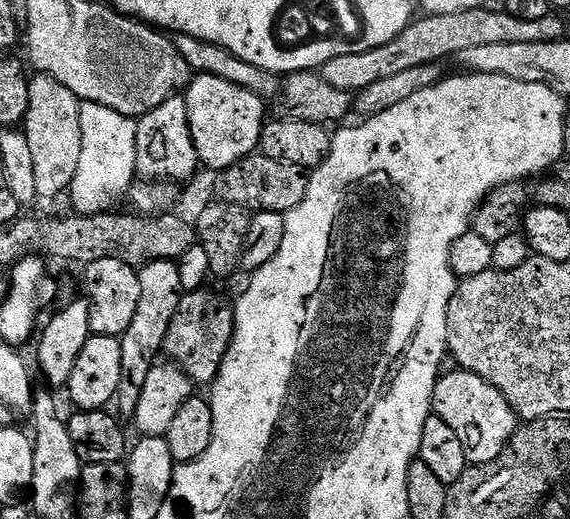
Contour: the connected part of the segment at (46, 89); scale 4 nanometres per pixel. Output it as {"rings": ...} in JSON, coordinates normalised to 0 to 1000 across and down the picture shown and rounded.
{"rings":[[[65,143],[51,150],[51,198],[47,224],[40,237],[40,254],[47,262],[47,277],[54,283],[54,318],[61,322],[61,370],[67,383],[100,382],[119,368],[132,347],[132,331],[139,331],[139,301],[146,295],[146,247],[139,239],[142,222],[142,191],[125,177],[125,170],[111,170],[104,154],[84,143]]]}

